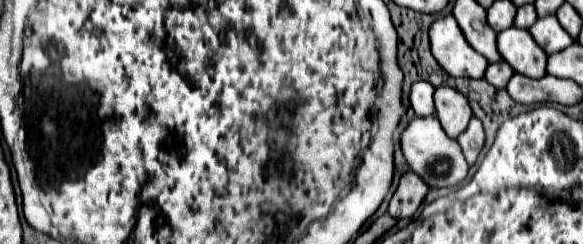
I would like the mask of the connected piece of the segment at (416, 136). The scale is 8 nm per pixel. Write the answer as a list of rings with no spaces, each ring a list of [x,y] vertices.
[[[435,116],[415,118],[401,136],[401,150],[411,170],[423,176],[423,180],[427,180],[429,186],[455,186],[467,176],[469,164],[461,154],[461,146],[457,144],[457,140],[451,140],[445,134]]]

